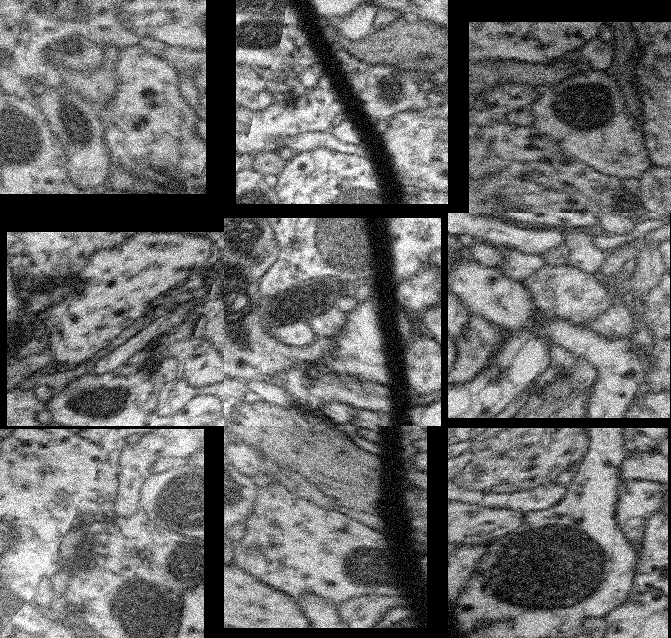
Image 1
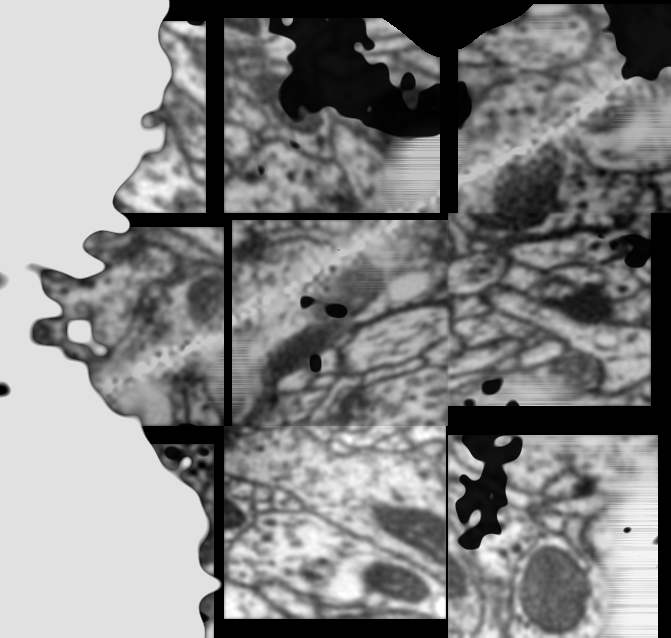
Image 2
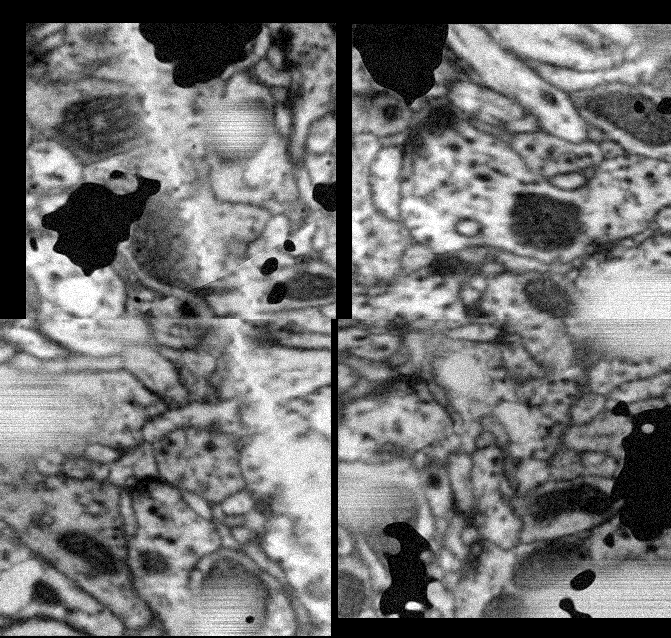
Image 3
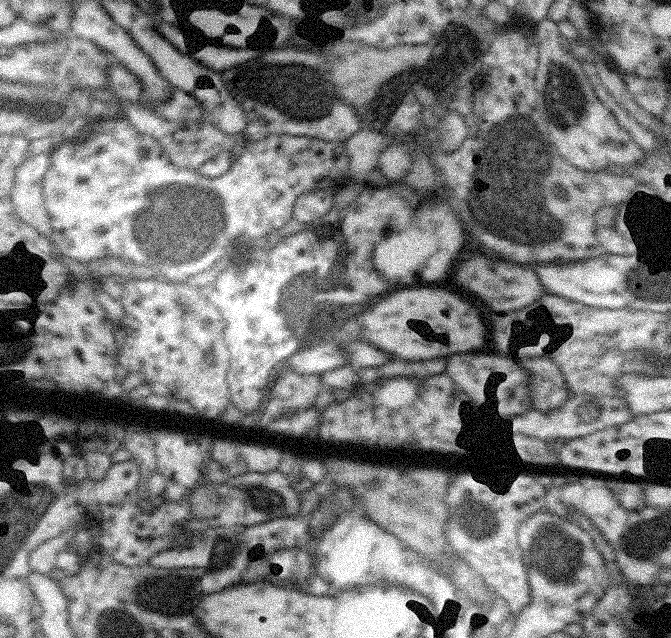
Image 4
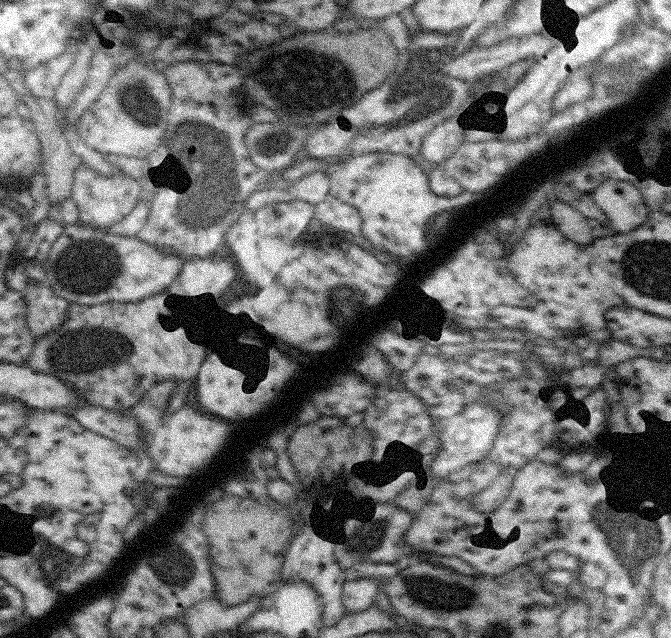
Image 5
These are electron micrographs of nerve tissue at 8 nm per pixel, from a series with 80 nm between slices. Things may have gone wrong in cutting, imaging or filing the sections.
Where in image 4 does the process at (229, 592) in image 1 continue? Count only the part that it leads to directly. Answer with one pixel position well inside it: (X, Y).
(373, 636)

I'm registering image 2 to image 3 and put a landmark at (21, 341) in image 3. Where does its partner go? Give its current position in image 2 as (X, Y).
(333, 363)

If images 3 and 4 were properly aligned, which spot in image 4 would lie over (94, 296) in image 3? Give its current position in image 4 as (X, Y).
(408, 255)

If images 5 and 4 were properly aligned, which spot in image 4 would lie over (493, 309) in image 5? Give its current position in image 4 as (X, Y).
(147, 374)

